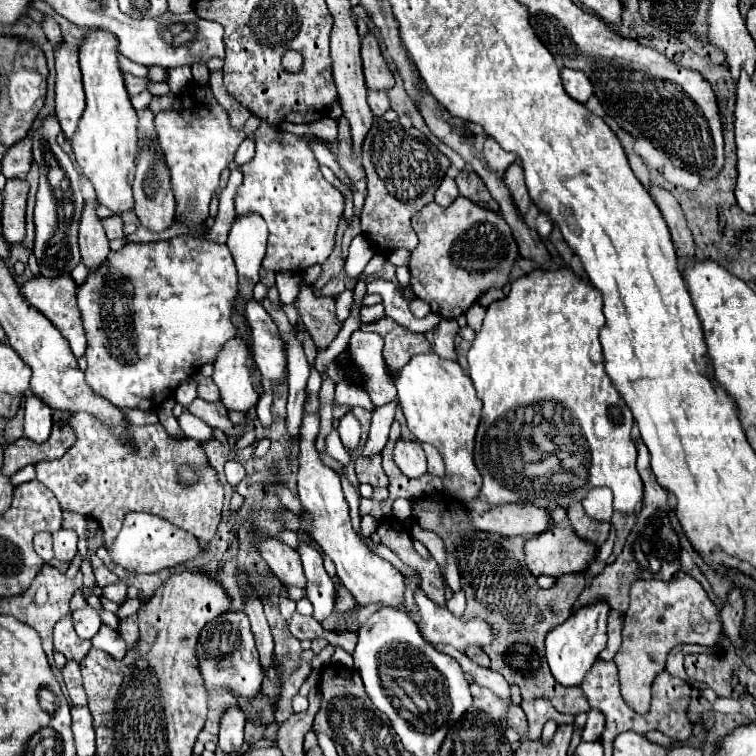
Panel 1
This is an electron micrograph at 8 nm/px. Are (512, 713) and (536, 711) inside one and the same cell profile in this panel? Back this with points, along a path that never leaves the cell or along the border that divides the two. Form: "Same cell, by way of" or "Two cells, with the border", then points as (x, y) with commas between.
Two cells, with the border (520, 705), (521, 708), (525, 711), (528, 720), (527, 733), (523, 736)

